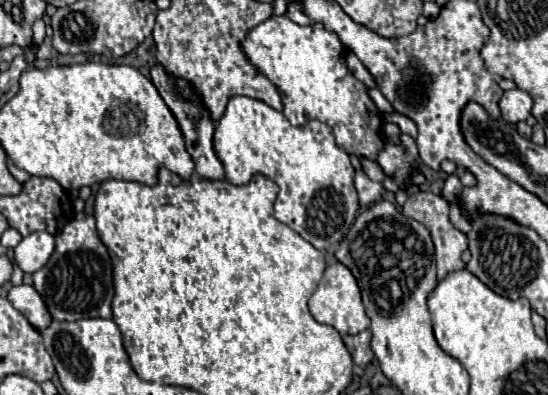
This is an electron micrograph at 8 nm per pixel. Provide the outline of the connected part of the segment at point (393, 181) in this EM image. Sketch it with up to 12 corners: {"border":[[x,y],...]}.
{"border":[[400,134],[386,142],[378,164],[388,192],[404,188],[412,162],[418,158],[416,140]]}

